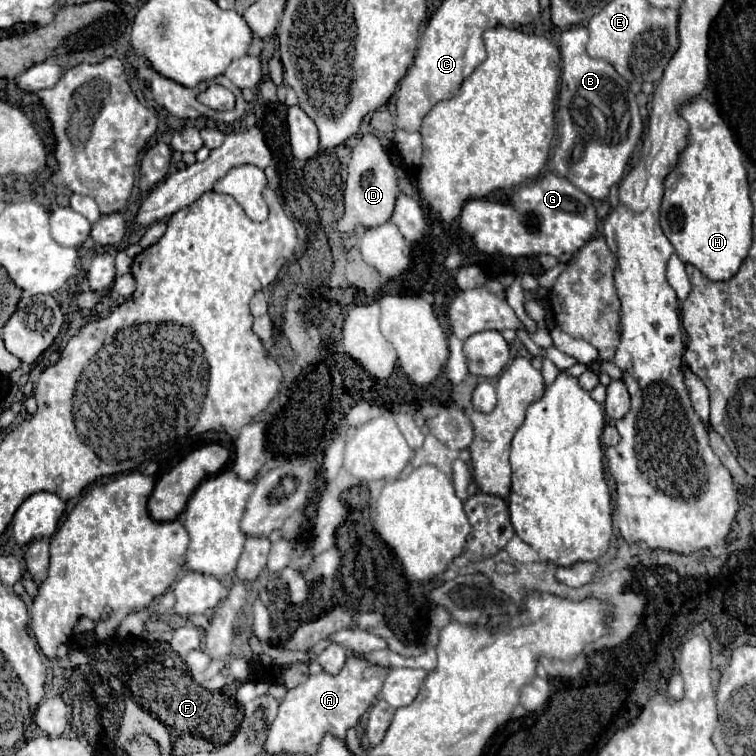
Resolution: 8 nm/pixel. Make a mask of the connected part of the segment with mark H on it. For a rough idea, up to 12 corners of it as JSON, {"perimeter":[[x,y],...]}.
{"perimeter":[[680,106],[688,146],[660,226],[716,282],[752,244],[745,155],[718,108]]}

